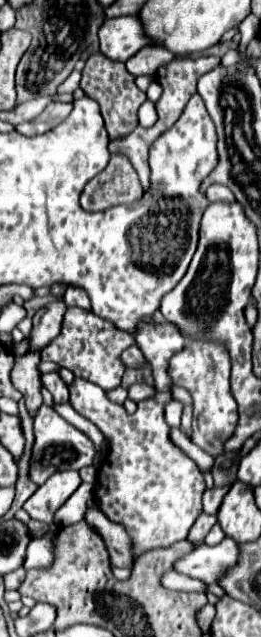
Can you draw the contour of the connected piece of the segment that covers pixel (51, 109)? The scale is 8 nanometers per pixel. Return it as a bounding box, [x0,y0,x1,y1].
[16,103,72,137]

